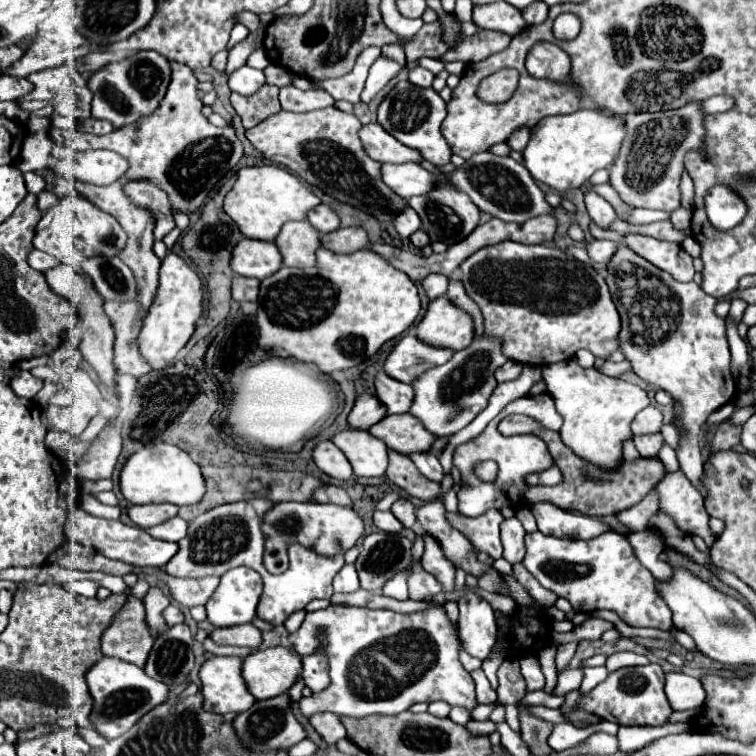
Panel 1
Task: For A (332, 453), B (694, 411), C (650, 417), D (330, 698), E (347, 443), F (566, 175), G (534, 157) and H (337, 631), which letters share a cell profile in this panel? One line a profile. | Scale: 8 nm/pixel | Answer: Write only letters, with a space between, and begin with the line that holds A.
A
B
C
D H
E
F G

